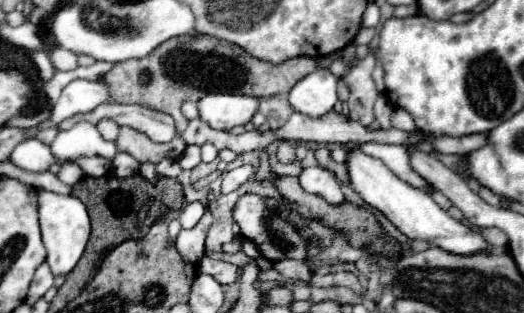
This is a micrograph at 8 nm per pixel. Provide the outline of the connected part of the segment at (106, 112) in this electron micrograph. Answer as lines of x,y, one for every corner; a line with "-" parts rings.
101,104
95,110
87,114
77,114
61,122
61,130
73,128
77,122
89,122
89,124
99,124
101,120
115,120
119,126
131,126
143,134
147,134
153,142
169,142
175,132
175,122
169,118
169,114
149,110
145,106
137,104

